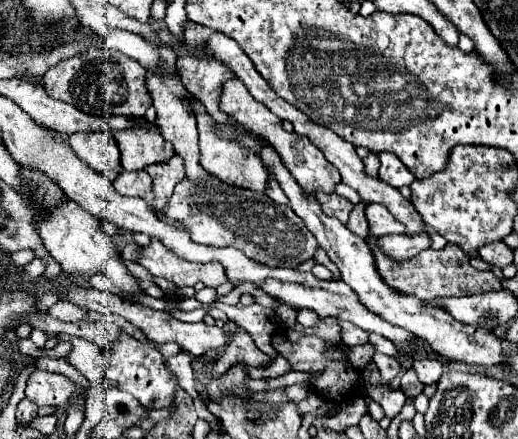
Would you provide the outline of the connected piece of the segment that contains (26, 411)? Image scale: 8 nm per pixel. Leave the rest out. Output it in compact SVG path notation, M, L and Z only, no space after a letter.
M23 399L17 407L17 421L21 423L31 423L37 417L37 405L29 399Z

